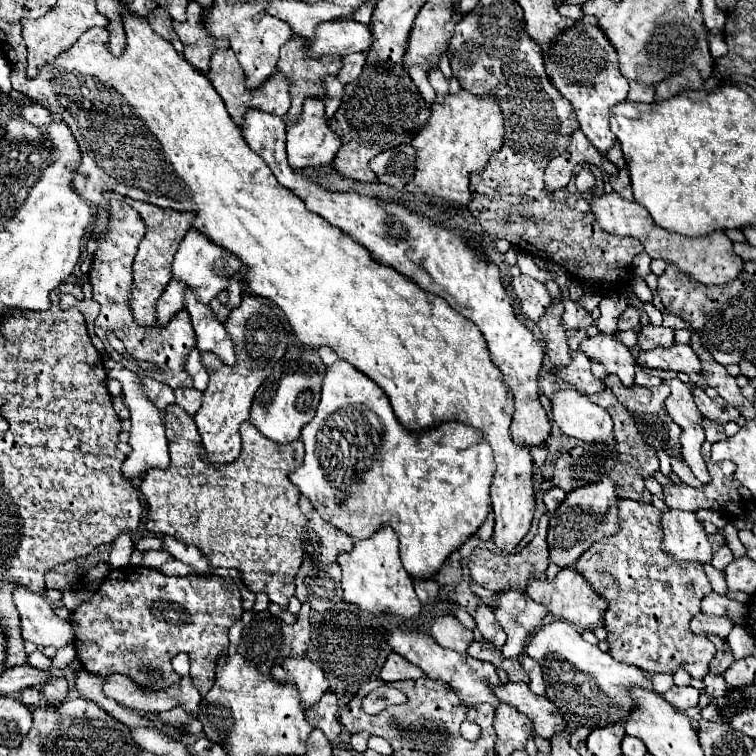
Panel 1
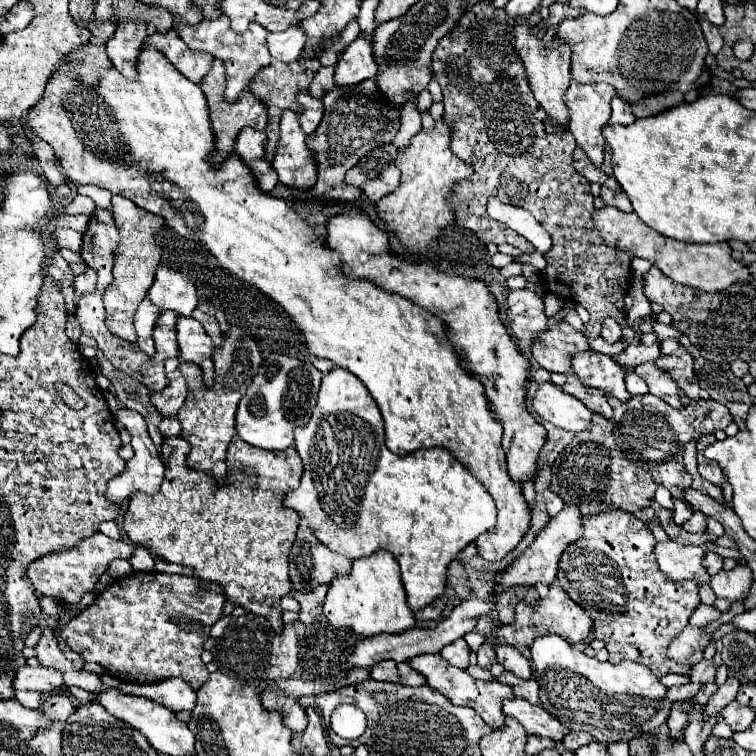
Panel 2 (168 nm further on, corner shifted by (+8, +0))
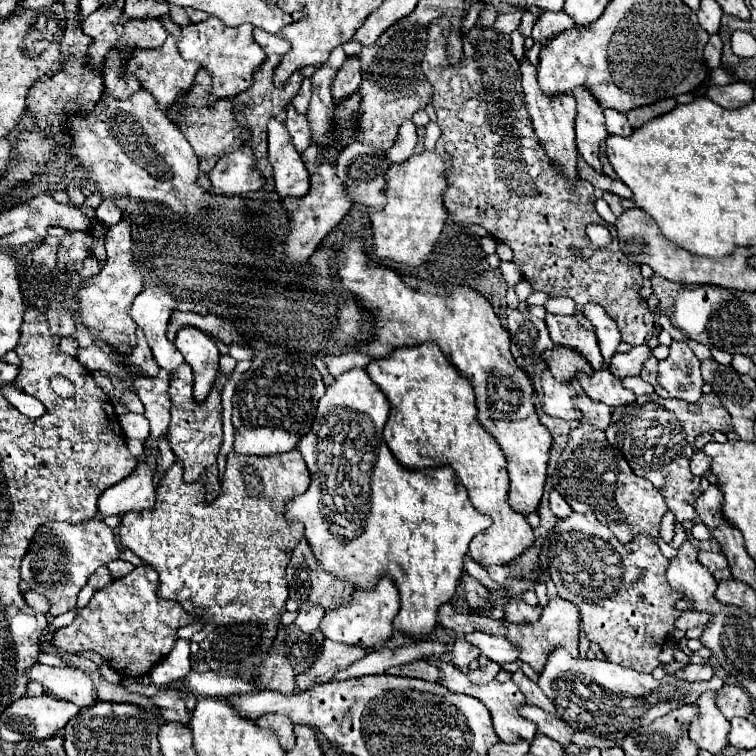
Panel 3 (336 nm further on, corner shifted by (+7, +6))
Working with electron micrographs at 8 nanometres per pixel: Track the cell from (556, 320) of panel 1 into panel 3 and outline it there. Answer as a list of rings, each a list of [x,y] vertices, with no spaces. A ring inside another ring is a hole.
[[[555,346],[551,350],[545,350],[541,356],[547,362],[553,376],[557,380],[563,380],[563,382],[573,380],[579,370],[593,372],[593,368],[585,360],[585,356],[581,352],[577,352],[577,350],[573,350],[573,348],[567,348],[567,346]]]

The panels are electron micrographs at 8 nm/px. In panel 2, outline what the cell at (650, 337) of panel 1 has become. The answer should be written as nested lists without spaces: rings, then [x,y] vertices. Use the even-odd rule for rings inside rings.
[[[628,344],[622,354],[614,356],[614,360],[616,360],[622,368],[632,370],[632,368],[636,368],[638,364],[656,360],[658,356],[660,356],[660,346],[658,346],[658,344],[652,344],[652,346],[646,346],[646,344]]]

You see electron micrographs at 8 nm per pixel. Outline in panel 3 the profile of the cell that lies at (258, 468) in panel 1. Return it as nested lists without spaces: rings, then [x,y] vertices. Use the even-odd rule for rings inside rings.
[[[295,448],[291,452],[275,456],[239,456],[239,452],[231,450],[223,474],[223,492],[211,504],[205,502],[205,484],[183,482],[181,472],[183,472],[183,462],[175,458],[169,472],[159,480],[155,506],[151,510],[127,512],[121,518],[119,524],[121,544],[159,572],[161,598],[173,598],[187,612],[197,616],[203,614],[209,622],[215,624],[257,622],[265,628],[263,630],[265,644],[271,644],[279,628],[279,618],[285,612],[285,600],[287,600],[285,568],[291,550],[295,548],[297,540],[303,536],[303,524],[287,522],[283,510],[287,500],[303,494],[309,488],[309,472],[301,452]]]

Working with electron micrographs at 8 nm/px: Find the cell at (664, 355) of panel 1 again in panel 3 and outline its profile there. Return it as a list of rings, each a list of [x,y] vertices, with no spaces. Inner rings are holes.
[[[673,340],[671,352],[659,362],[657,380],[673,396],[687,402],[697,402],[701,398],[703,378],[699,372],[699,358],[691,352],[685,342]]]

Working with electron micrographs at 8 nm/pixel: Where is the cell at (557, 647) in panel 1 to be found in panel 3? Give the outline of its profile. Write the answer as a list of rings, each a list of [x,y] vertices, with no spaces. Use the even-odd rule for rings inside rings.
[[[557,646],[547,654],[547,662],[537,684],[547,698],[553,700],[557,716],[575,730],[585,730],[621,744],[621,740],[635,732],[635,728],[651,724],[655,718],[665,716],[673,708],[695,704],[695,700],[707,690],[719,690],[723,680],[717,676],[713,676],[707,684],[683,682],[677,676],[655,680],[651,674],[613,664],[609,660],[573,658],[563,646]]]

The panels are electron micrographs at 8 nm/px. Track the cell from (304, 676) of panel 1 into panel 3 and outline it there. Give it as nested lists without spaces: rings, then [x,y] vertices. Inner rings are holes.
[[[265,714],[261,718],[257,718],[257,724],[261,728],[275,728],[275,732],[279,734],[279,740],[283,744],[285,750],[291,750],[295,746],[295,724],[291,722],[289,716],[281,716],[281,714]]]

